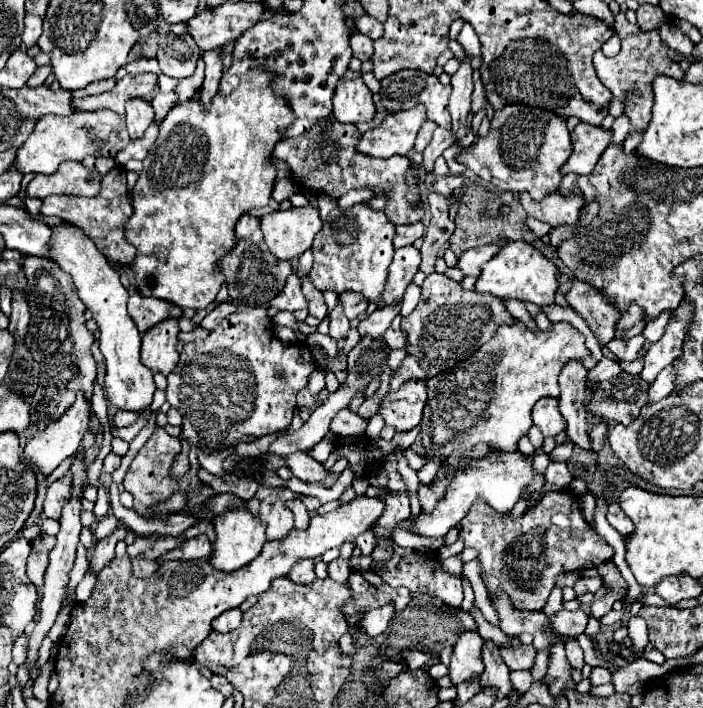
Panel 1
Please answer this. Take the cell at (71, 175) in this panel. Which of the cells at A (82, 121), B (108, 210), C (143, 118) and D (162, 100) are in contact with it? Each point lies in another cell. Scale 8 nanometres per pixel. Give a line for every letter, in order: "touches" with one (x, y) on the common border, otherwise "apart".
A: touches (58, 167)
B: touches (77, 195)
C: apart
D: apart

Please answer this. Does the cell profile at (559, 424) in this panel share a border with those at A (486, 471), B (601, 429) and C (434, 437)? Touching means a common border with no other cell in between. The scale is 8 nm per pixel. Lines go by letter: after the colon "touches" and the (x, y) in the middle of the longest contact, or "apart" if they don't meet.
A: apart
B: apart
C: touches (536, 403)

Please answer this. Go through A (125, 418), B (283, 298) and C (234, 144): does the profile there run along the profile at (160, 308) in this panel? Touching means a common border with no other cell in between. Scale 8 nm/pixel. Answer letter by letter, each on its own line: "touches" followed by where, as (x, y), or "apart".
A: apart
B: apart
C: touches (161, 299)

